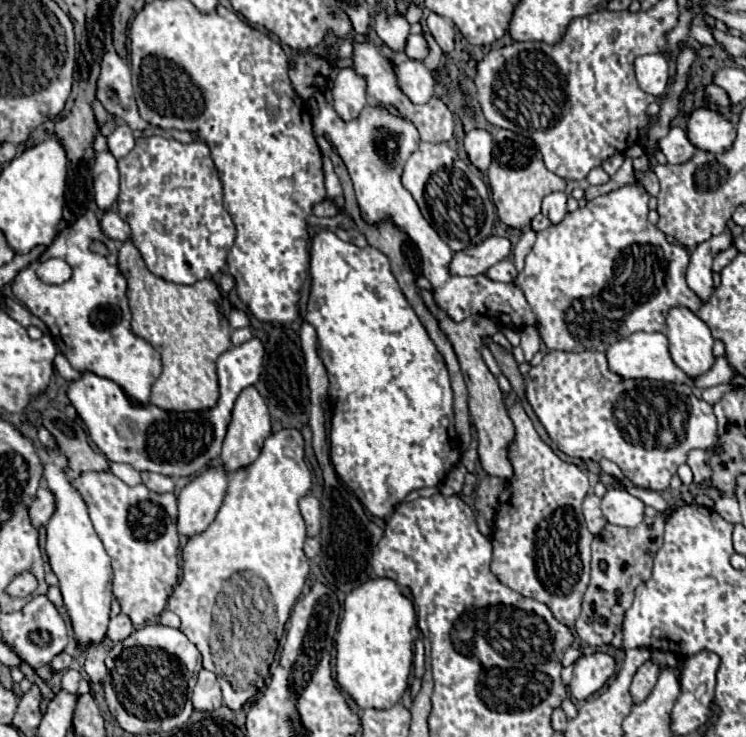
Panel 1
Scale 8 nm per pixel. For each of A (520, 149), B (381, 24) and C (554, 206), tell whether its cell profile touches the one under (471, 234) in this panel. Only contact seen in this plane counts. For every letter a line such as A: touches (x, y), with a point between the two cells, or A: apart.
A: touches (491, 200)
B: apart
C: apart

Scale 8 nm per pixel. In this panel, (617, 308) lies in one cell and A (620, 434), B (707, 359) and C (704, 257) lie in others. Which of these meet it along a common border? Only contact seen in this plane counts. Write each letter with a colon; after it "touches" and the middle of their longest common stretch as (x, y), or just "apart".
A: touches (574, 352)
B: touches (673, 306)
C: touches (686, 281)

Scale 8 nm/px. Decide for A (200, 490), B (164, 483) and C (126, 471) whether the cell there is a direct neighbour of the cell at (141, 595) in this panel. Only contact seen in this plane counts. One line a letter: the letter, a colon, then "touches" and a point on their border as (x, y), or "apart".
A: touches (176, 518)
B: touches (154, 491)
C: touches (123, 480)

